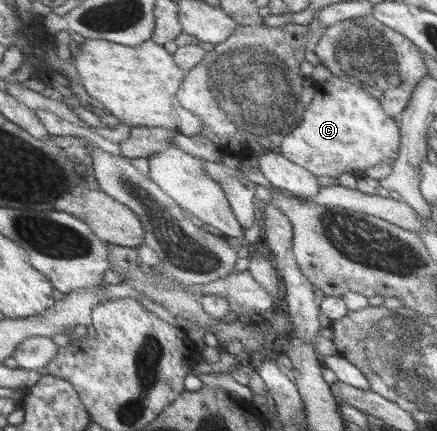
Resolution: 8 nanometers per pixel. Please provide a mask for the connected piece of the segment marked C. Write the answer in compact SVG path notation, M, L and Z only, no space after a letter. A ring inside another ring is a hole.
M332 75L325 81L314 82L315 95L312 101L307 104L302 123L290 135L283 138L282 145L277 149L280 154L286 156L294 163L307 168L318 177L340 177L346 172L355 176L363 176L366 169L376 167L387 159L393 162L399 156L401 146L401 133L397 118L388 115L384 111L383 103L369 94L364 88L349 82L347 77Z

